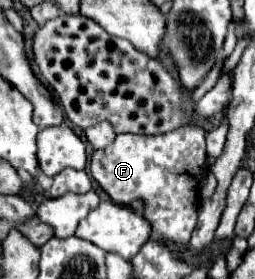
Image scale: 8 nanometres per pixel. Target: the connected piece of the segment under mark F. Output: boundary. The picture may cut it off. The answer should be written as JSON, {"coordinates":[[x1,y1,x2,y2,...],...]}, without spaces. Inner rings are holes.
{"coordinates":[[187,126,159,136,119,134,111,146,97,150,91,158,91,174,113,202,125,204,141,198,145,202,143,218,153,226,153,240,173,240,185,248,197,222,197,186,207,170,205,132]]}

